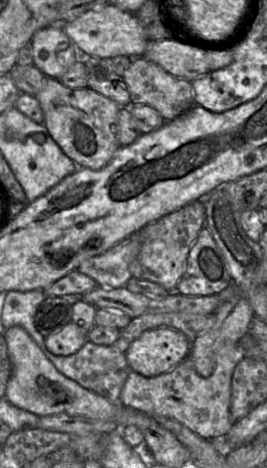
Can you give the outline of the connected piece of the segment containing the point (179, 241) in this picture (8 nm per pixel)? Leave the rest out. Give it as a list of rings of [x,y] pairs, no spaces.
[[[201,200],[192,201],[144,226],[138,231],[142,236],[140,252],[129,266],[132,277],[160,284],[169,292],[175,292],[184,273],[191,246],[204,226],[205,208]]]

